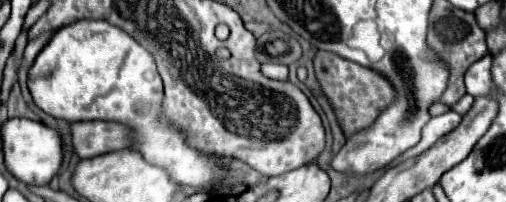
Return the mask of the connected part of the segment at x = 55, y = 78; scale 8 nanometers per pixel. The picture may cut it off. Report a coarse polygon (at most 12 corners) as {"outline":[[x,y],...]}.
{"outline":[[102,19],[58,29],[28,71],[34,103],[70,123],[118,121],[178,185],[212,157],[158,121],[162,79]]}

